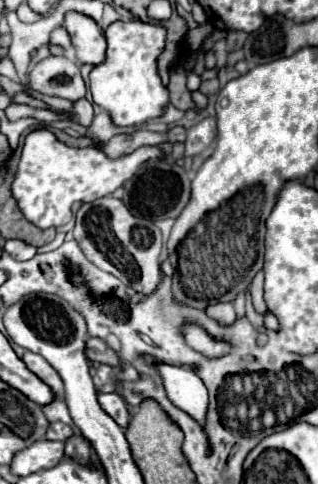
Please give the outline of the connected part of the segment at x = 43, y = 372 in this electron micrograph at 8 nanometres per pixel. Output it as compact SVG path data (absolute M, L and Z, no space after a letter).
M25 351L23 363L27 365L27 369L29 369L31 373L35 373L43 383L47 383L47 385L51 387L51 391L53 391L53 395L55 395L57 399L63 399L63 381L61 381L61 377L59 377L59 373L57 373L41 355L31 353L31 351Z

